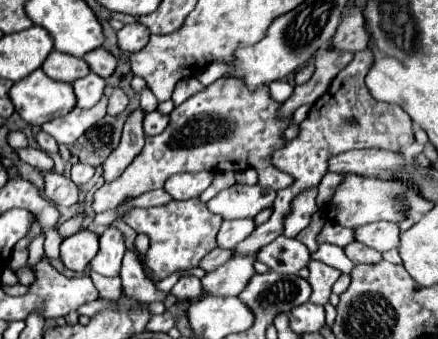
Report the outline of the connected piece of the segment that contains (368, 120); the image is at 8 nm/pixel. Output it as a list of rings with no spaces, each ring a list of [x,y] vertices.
[[[369,48],[355,54],[355,58],[333,78],[325,96],[321,96],[309,116],[301,122],[301,132],[295,140],[287,142],[285,148],[273,154],[273,164],[291,176],[295,176],[295,184],[279,190],[273,202],[273,216],[269,222],[255,228],[251,236],[247,236],[241,244],[237,244],[235,254],[249,254],[261,250],[265,244],[273,242],[283,234],[283,220],[291,212],[291,202],[301,192],[309,188],[317,188],[321,178],[329,172],[329,158],[335,154],[343,154],[359,148],[385,148],[385,150],[405,150],[413,144],[413,122],[411,118],[395,104],[385,104],[373,100],[371,92],[365,86],[365,76],[373,66],[373,52]]]

